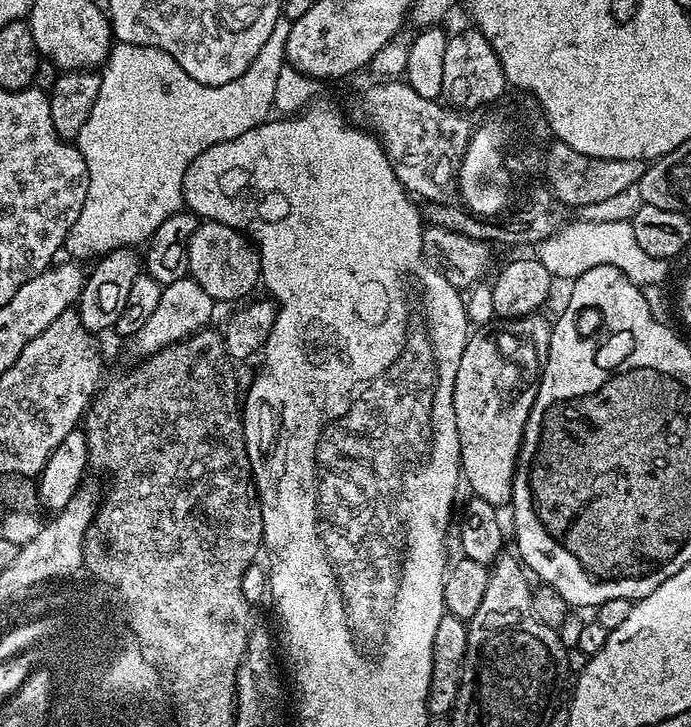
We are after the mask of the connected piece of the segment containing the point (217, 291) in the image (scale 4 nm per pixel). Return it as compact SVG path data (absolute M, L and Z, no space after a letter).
M205 219L197 223L194 234L188 239L188 276L215 302L221 300L243 301L262 280L260 253L245 233L220 224L217 220Z

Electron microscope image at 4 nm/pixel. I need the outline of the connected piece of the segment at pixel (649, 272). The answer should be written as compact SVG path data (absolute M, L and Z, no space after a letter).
M580 219L565 223L563 228L535 245L534 256L555 279L575 280L594 266L614 265L640 287L661 285L668 274L669 261L646 254L634 235L631 221L590 222Z

